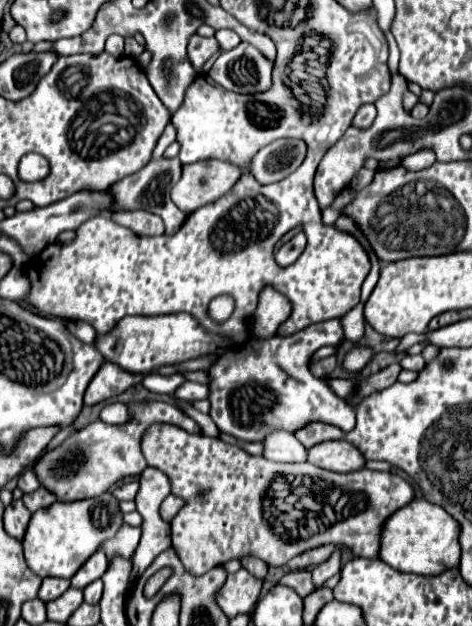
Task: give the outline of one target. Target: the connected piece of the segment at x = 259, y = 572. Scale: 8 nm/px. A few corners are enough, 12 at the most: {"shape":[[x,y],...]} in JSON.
{"shape":[[256,557],[242,559],[242,567],[256,579],[264,579],[268,565]]}

